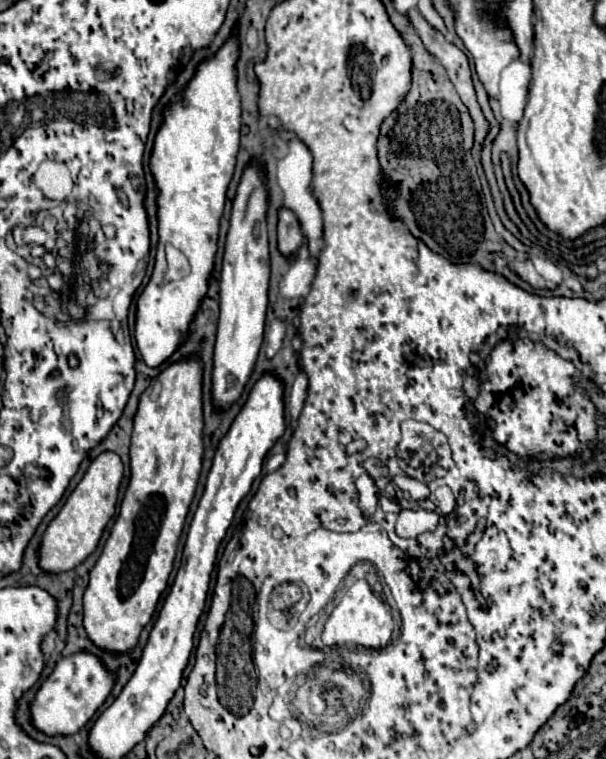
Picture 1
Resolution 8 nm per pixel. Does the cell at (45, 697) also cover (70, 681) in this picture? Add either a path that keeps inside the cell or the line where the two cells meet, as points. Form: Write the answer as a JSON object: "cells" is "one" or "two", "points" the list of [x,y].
{"cells":"one","points":[[60,686]]}

